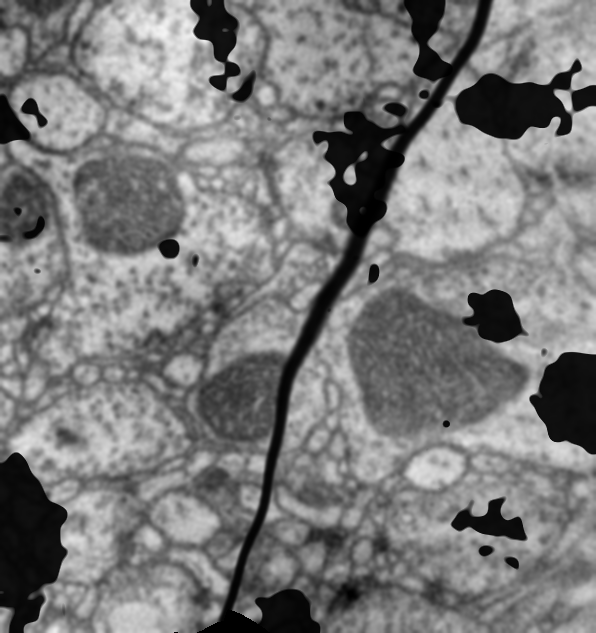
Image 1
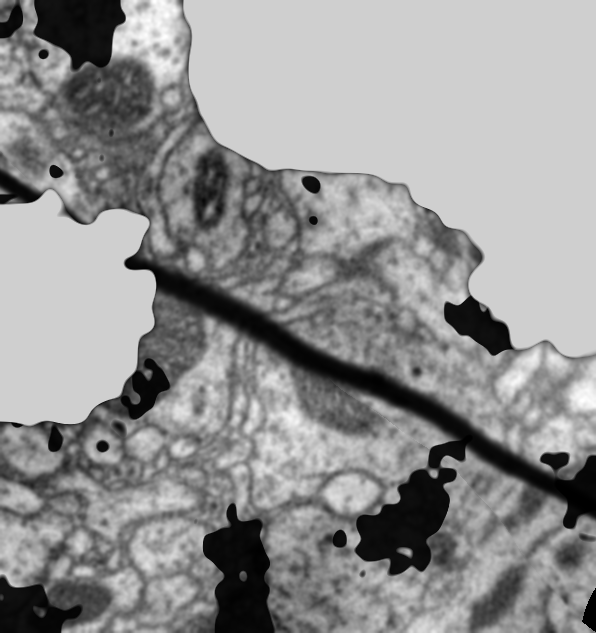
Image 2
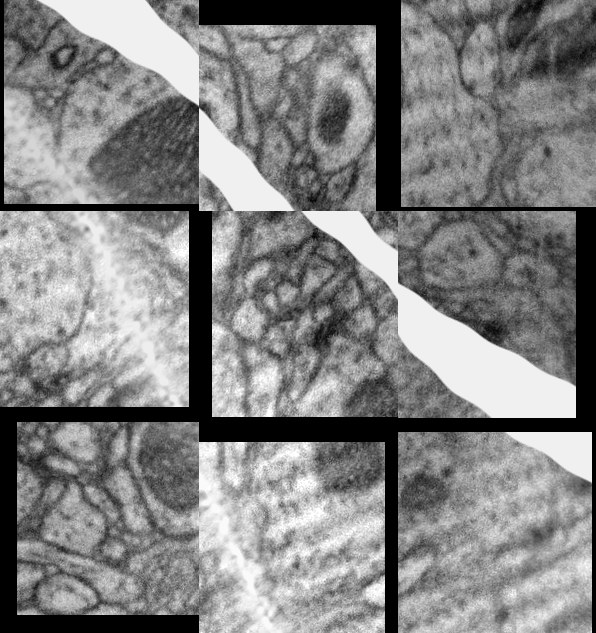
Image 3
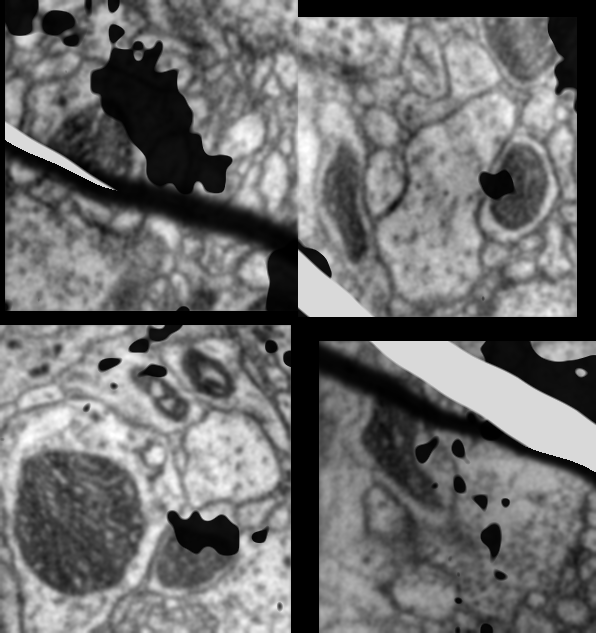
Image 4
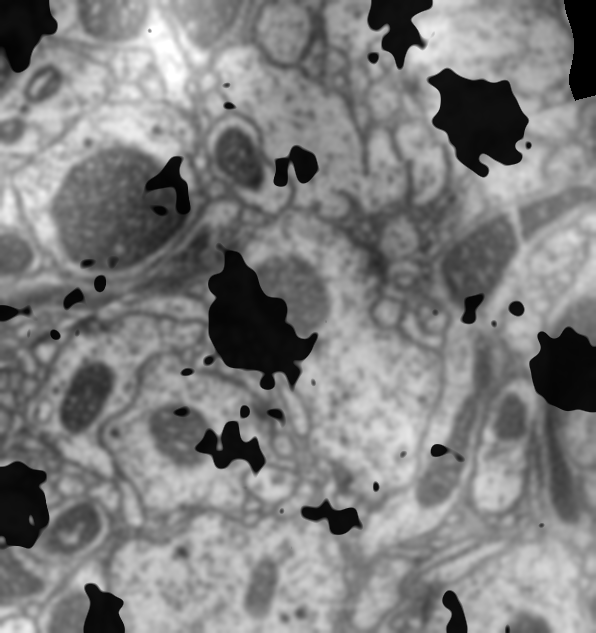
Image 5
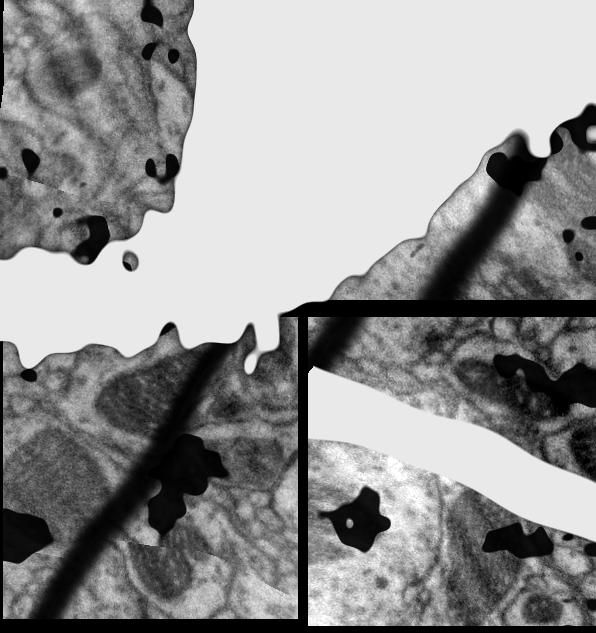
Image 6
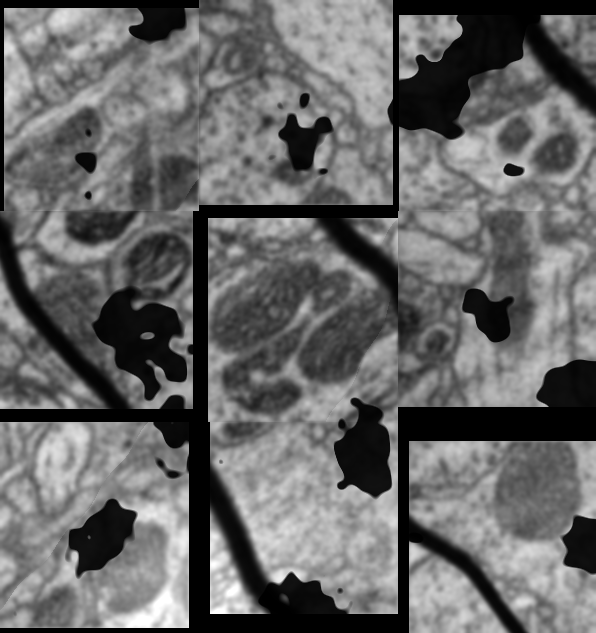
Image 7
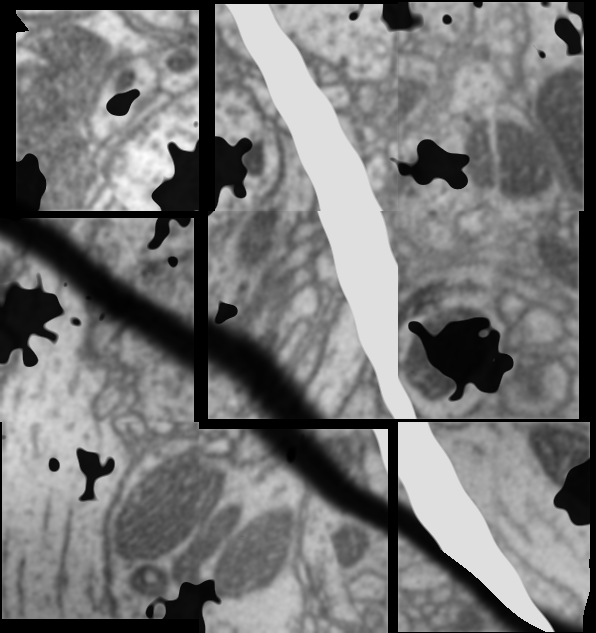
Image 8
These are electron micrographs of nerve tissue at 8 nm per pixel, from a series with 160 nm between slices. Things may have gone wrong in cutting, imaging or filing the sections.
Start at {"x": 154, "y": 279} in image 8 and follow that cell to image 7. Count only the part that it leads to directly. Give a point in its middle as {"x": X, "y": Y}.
{"x": 542, "y": 520}

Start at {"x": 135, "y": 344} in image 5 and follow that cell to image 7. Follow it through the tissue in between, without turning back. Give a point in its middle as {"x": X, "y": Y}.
{"x": 549, "y": 139}

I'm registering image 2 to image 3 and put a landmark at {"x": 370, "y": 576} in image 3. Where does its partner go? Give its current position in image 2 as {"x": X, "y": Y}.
{"x": 354, "y": 474}

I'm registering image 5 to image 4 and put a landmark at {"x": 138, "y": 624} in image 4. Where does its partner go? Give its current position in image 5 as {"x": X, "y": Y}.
{"x": 109, "y": 315}

